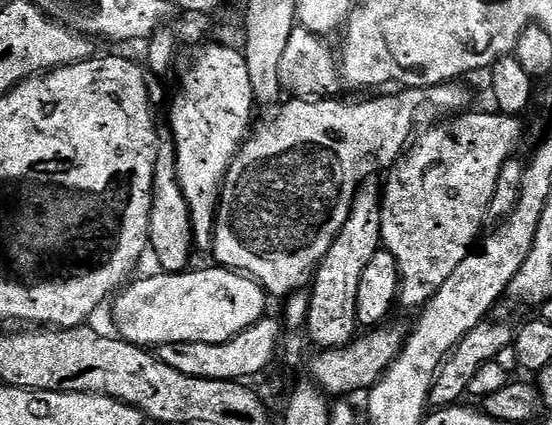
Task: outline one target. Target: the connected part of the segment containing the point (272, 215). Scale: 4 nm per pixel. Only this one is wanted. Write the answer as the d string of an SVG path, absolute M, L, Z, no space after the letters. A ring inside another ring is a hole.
M454 81L452 83L440 83L438 87L426 87L424 89L401 89L401 90L398 90L398 91L401 91L398 93L398 95L385 95L382 97L382 99L369 99L366 101L366 103L357 103L357 104L340 103L339 101L340 98L337 98L337 97L321 97L318 99L299 99L299 98L293 97L288 100L290 103L288 103L288 101L282 102L280 106L276 108L276 111L277 110L278 111L277 111L277 116L275 116L274 119L265 119L262 121L261 124L259 124L260 122L258 122L256 126L254 126L252 130L250 130L245 142L242 143L241 145L241 150L237 152L237 155L233 159L233 164L229 166L229 172L225 175L225 182L223 184L223 195L224 195L224 198L225 198L225 195L227 198L229 198L229 211L225 211L225 209L218 210L215 216L217 224L213 232L213 241L211 244L211 252L213 251L214 257L217 258L214 260L216 260L216 262L220 264L220 266L222 267L227 267L234 271L242 272L256 279L257 282L260 283L261 286L265 288L266 292L268 292L270 296L281 295L281 297L288 297L293 292L300 292L302 288L304 288L306 284L308 284L310 280L313 279L318 265L320 265L321 262L323 261L323 257L325 256L327 251L331 249L333 242L335 242L337 239L338 233L341 232L341 230L343 229L345 225L347 225L347 217L349 216L349 214L351 213L353 209L353 202L355 201L355 197L357 196L357 189L363 179L363 176L361 176L361 166L363 166L364 163L368 161L369 151L373 155L381 155L381 159L383 162L385 162L385 165L392 164L394 160L396 160L398 156L402 154L402 151L406 148L406 145L410 142L410 140L414 138L415 130L413 131L413 126L416 125L417 119L423 118L424 115L428 113L428 111L430 111L430 113L433 115L441 115L437 117L449 117L449 116L452 116L454 113L464 112L466 108L470 106L470 104L468 105L468 103L472 101L473 95L471 92L468 91L467 88L464 87L463 84L464 82Z

